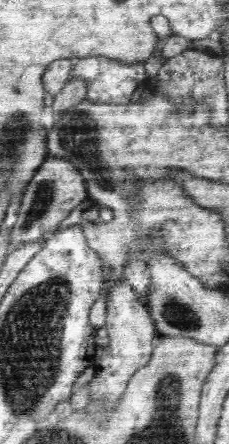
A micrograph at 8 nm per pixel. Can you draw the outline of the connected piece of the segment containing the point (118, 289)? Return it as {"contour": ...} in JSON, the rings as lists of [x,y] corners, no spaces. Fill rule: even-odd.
{"contour":[[[102,261],[102,269],[104,269],[104,285],[108,285],[107,316],[104,327],[109,336],[107,344],[109,348],[95,369],[96,378],[90,382],[90,400],[101,398],[107,400],[109,406],[116,406],[132,374],[148,364],[158,332],[151,319],[149,308],[137,297],[127,279],[123,277],[116,282],[109,282],[109,264]]]}

